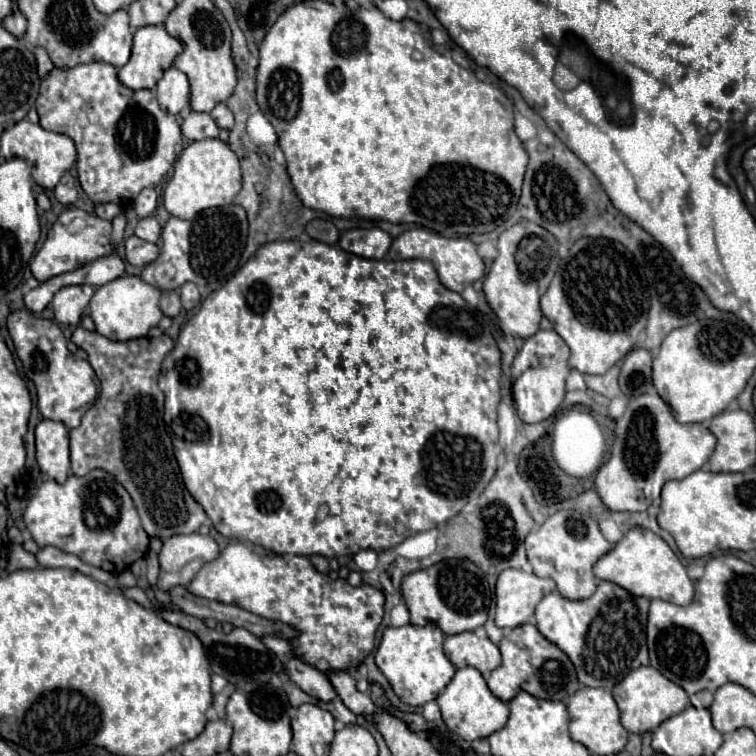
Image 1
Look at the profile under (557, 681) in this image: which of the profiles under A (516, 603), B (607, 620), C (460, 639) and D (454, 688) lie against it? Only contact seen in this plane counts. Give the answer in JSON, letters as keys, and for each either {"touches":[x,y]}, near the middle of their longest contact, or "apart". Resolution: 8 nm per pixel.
{"A":{"touches":[517,626]},"B":{"touches":[563,651]},"C":{"touches":[494,669]},"D":{"touches":[494,694]}}

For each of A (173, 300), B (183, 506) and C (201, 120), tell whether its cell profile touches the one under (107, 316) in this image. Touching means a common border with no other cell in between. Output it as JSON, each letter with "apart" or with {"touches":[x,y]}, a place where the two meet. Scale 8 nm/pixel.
{"A":{"touches":[159,304]},"B":{"touches":[118,340]},"C":"apart"}

